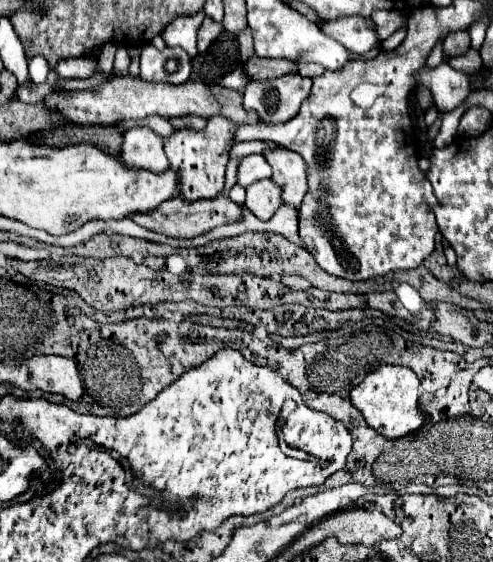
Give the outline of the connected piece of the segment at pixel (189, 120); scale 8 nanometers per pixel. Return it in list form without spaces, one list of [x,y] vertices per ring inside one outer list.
[[[180,116],[180,118],[170,118],[168,122],[170,122],[176,130],[182,130],[182,128],[204,130],[204,126],[206,126],[206,120],[200,118],[200,116]]]

